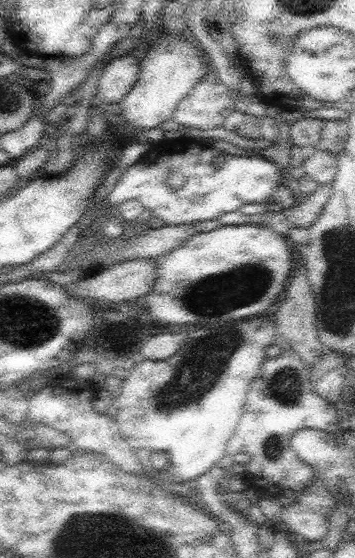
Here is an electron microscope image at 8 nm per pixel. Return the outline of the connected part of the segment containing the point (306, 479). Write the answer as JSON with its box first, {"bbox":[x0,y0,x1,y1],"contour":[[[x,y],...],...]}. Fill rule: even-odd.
{"bbox":[227,346,339,496],"contour":[[[289,346],[287,350],[281,348],[281,354],[277,358],[267,358],[261,364],[257,376],[249,384],[239,424],[227,444],[227,456],[251,456],[251,460],[247,462],[247,474],[243,476],[249,488],[271,496],[279,496],[283,492],[301,494],[317,478],[317,472],[313,472],[315,468],[297,458],[297,454],[289,446],[289,440],[303,428],[335,432],[339,430],[337,422],[339,416],[335,406],[325,402],[313,390],[307,364],[301,360],[301,356],[293,350],[293,346]]]}

